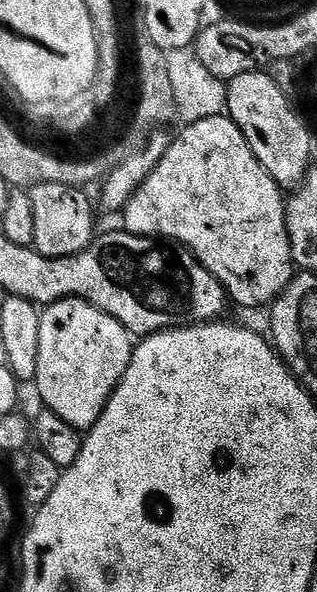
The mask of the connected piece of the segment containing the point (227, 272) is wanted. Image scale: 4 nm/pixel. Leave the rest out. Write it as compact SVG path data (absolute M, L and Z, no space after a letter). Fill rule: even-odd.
M227 114L203 117L188 123L185 128L180 136L172 139L165 150L165 158L157 162L153 174L145 178L143 185L123 207L122 227L134 236L154 236L182 244L202 262L209 274L213 274L213 278L217 278L228 297L241 307L270 306L291 285L291 278L297 272L291 259L284 189L261 166L245 134Z

